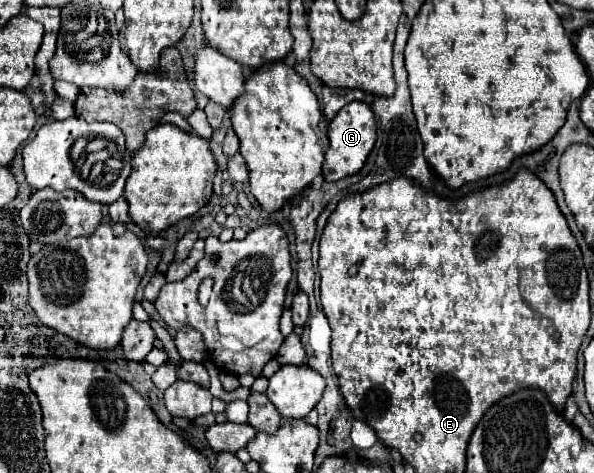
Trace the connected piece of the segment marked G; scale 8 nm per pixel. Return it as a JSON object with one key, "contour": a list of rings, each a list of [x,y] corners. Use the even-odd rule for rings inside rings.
{"contour":[[[351,102],[343,106],[343,110],[339,110],[339,114],[329,124],[329,148],[325,152],[325,162],[323,162],[323,176],[327,182],[337,182],[345,176],[353,176],[363,168],[377,140],[375,130],[377,130],[375,114],[365,102]]]}

